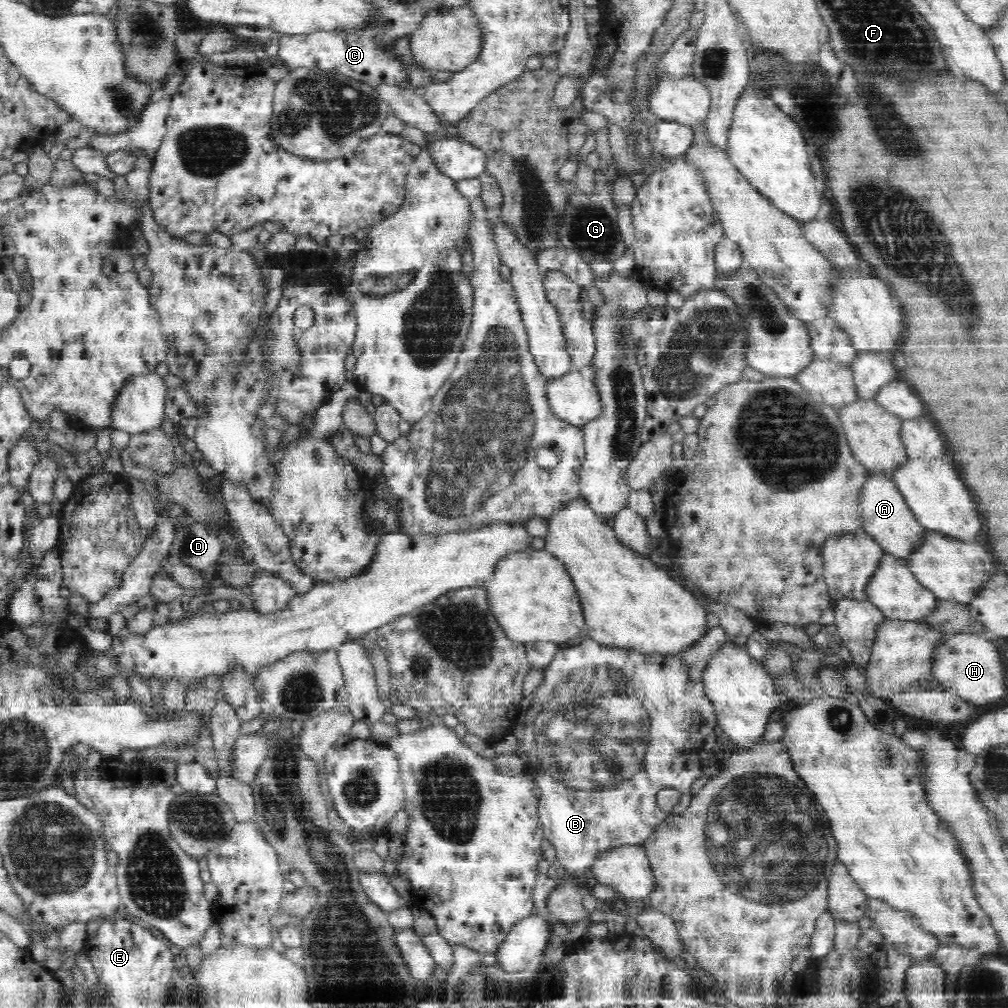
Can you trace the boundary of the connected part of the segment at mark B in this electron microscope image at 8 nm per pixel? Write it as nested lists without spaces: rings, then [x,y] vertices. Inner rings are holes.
[[[583,636],[577,641],[569,642],[559,649],[550,661],[550,664],[544,668],[545,679],[534,692],[535,698],[531,702],[527,710],[527,729],[523,740],[521,755],[530,754],[536,760],[536,754],[540,752],[542,756],[542,764],[544,768],[550,768],[550,772],[554,772],[554,776],[558,776],[558,780],[566,780],[566,784],[574,784],[574,788],[568,788],[562,782],[556,782],[548,772],[538,772],[538,766],[530,768],[536,776],[536,782],[540,786],[539,800],[539,821],[546,839],[548,839],[556,849],[556,860],[560,866],[564,868],[565,880],[576,878],[584,875],[588,870],[594,868],[594,864],[599,859],[600,855],[605,852],[613,851],[615,848],[629,847],[634,845],[642,845],[652,836],[654,829],[665,818],[671,814],[681,815],[690,804],[692,784],[702,775],[702,759],[698,757],[708,734],[714,732],[717,724],[717,708],[714,703],[706,696],[705,686],[703,681],[694,682],[688,674],[688,666],[684,659],[678,655],[661,655],[661,654],[646,654],[632,649],[623,649],[618,647],[606,646],[597,640]],[[672,787],[681,792],[679,803],[670,810],[671,814],[659,809],[656,804],[656,794],[662,788]]]

